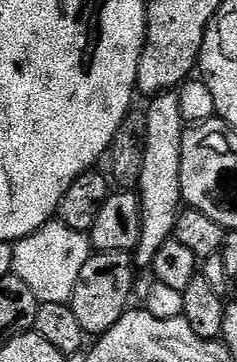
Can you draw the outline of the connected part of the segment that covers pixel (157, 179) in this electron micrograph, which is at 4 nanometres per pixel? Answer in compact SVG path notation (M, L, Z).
M174 91L154 97L146 105L147 133L143 135L145 162L141 162L141 178L137 185L139 205L143 211L141 238L133 253L136 269L150 269L157 258L157 250L175 235L175 223L183 204L179 179L181 178L181 138L185 125L181 118L179 97Z

